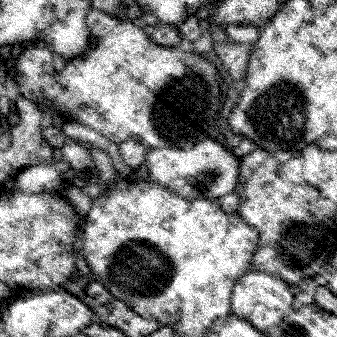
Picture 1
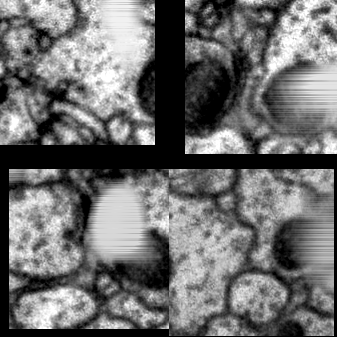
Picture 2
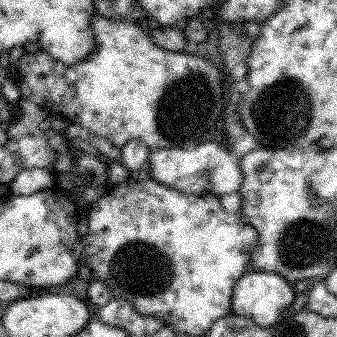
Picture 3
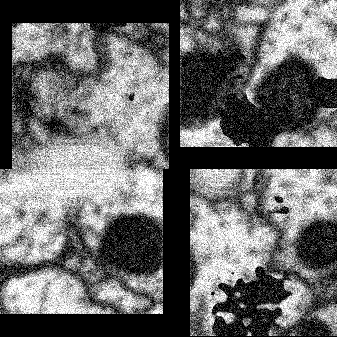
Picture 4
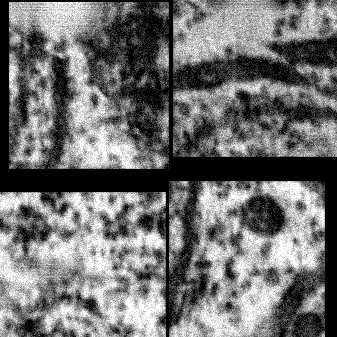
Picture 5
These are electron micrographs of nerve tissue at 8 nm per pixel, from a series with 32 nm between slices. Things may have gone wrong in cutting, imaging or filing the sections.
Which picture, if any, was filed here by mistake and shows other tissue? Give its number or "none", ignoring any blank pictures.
5

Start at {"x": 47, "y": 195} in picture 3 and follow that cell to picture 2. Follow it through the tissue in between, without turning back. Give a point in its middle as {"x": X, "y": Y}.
{"x": 36, "y": 231}

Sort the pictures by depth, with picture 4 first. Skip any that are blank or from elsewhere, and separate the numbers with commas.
4, 1, 2, 3

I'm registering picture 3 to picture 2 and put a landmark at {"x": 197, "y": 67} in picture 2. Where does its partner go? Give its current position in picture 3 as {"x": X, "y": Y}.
{"x": 181, "y": 82}

